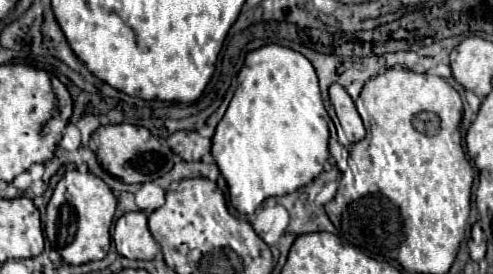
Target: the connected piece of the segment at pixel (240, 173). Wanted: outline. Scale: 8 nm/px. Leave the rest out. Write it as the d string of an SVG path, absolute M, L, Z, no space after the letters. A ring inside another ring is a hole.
M263 45L247 53L236 83L235 95L213 135L211 153L223 177L227 179L233 207L251 215L265 199L293 193L295 189L309 185L323 171L323 165L329 158L330 132L326 120L329 115L323 107L317 73L311 61L293 49L281 45Z

